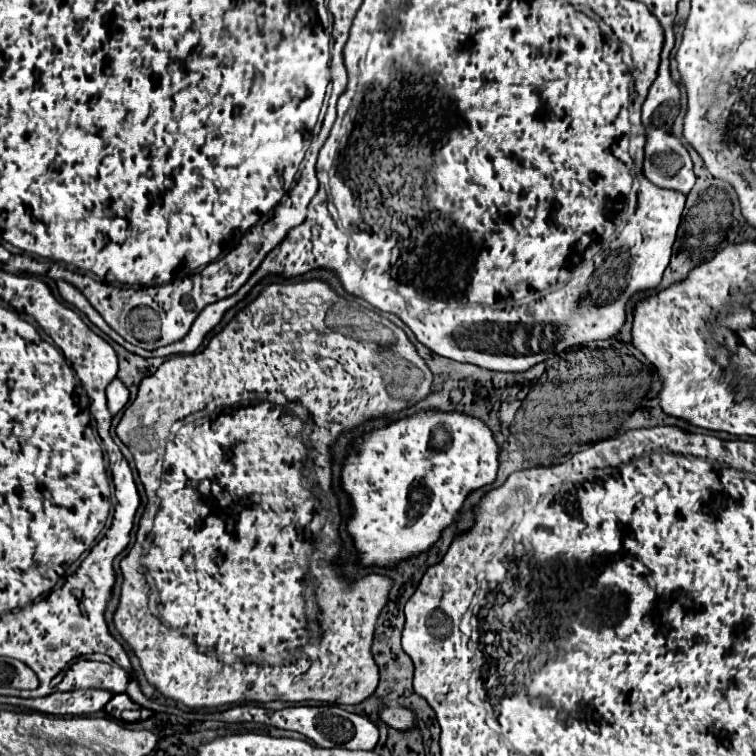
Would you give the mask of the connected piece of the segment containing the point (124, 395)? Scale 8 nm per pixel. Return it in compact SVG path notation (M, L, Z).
M114 378L112 384L106 388L106 396L108 396L108 408L110 408L112 414L118 414L126 406L126 402L130 398L128 388L118 378Z

